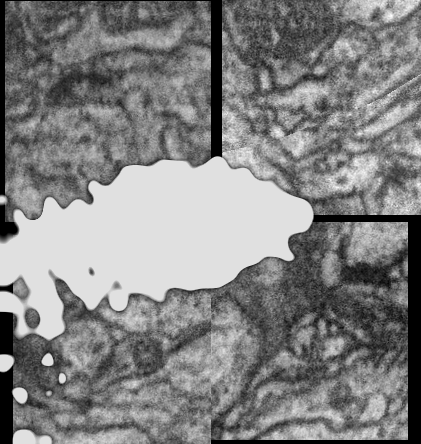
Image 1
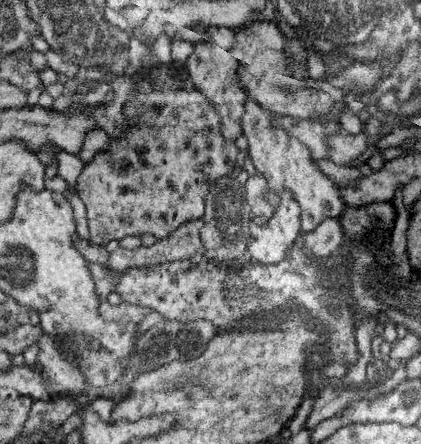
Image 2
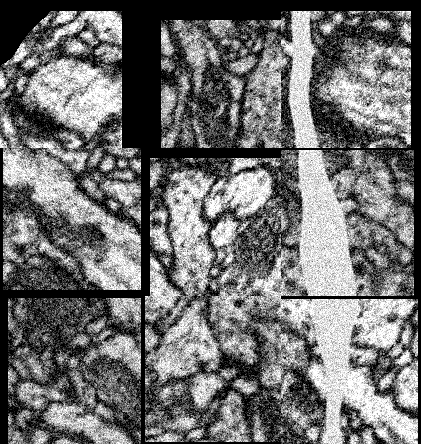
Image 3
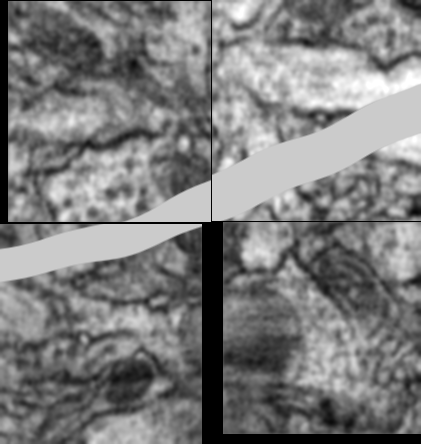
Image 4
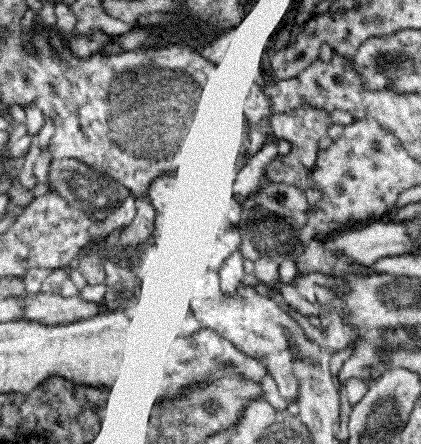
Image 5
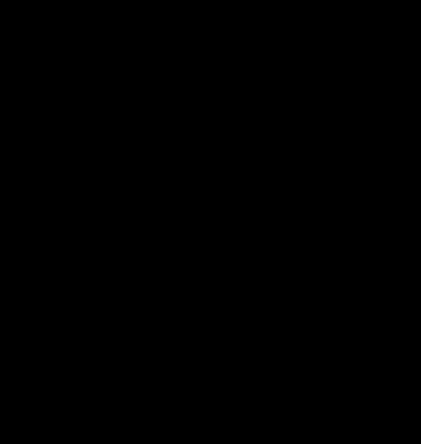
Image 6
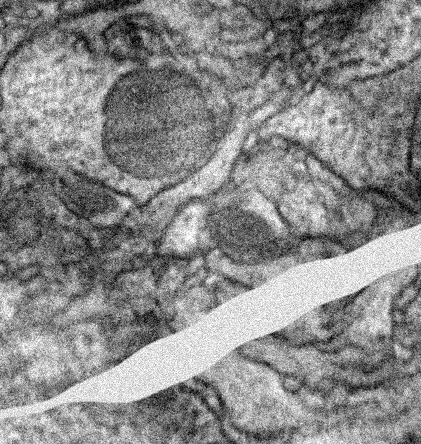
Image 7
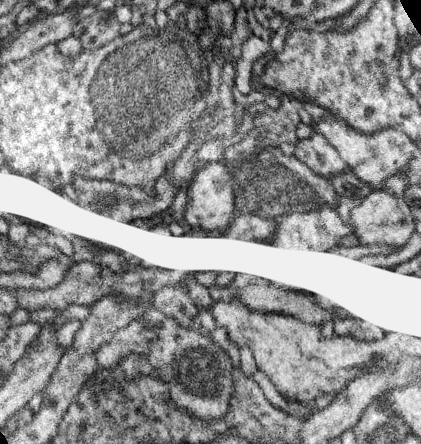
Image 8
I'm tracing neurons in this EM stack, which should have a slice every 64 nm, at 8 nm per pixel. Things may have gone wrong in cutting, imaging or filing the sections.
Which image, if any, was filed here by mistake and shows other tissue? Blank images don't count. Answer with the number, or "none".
none

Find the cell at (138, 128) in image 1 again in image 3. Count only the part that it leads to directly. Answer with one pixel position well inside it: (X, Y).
(187, 345)

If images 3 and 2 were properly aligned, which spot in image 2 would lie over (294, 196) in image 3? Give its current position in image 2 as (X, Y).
(211, 258)

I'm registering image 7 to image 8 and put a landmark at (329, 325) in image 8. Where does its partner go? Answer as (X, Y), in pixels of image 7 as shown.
(301, 379)

